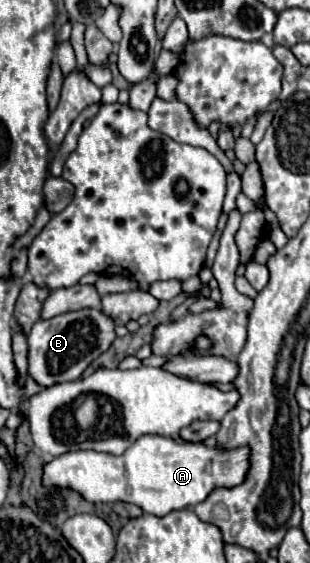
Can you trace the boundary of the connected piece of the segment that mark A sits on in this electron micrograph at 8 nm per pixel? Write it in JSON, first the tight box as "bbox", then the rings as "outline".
{"bbox":[41,435,247,515],"outline":[[[143,435],[139,437],[125,453],[111,455],[99,451],[67,451],[53,461],[45,463],[41,483],[45,487],[67,487],[83,495],[89,503],[115,503],[125,501],[139,505],[145,513],[167,515],[175,509],[185,509],[201,503],[215,487],[233,487],[243,481],[247,473],[247,447],[235,451],[219,451],[217,447],[205,447],[203,443],[175,443],[173,439],[163,439],[161,435]]]}

